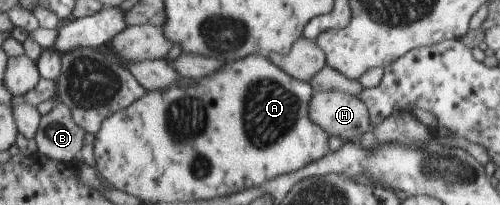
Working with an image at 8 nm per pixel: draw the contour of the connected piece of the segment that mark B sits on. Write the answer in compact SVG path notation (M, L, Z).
M60 101L43 117L36 136L38 153L56 161L74 164L80 159L88 133L88 130L76 121L73 109Z

